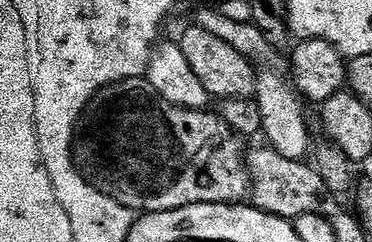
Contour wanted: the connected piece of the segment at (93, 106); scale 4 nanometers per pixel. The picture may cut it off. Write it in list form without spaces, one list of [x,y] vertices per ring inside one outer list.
[[[133,79],[131,83],[105,84],[88,104],[80,133],[76,136],[74,160],[86,170],[88,180],[117,196],[124,204],[140,204],[140,212],[165,212],[176,200],[176,172],[184,168],[176,156],[176,144],[164,128],[166,102],[147,79]]]

